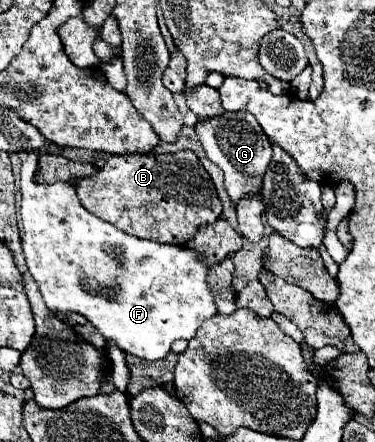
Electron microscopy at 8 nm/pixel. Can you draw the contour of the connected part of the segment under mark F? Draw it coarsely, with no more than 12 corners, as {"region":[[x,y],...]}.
{"region":[[20,170],[48,309],[146,361],[216,313],[192,249],[126,235]]}

